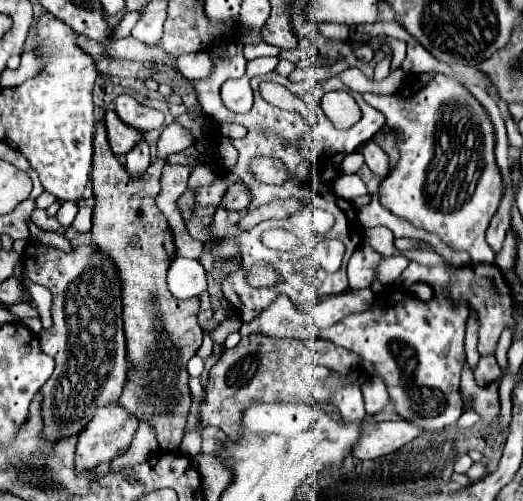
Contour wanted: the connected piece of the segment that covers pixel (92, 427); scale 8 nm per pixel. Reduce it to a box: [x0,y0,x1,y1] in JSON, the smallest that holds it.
[78,402,138,470]

